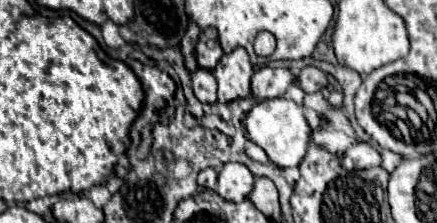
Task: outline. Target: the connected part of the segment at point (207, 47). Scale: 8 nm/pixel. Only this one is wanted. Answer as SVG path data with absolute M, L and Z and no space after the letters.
M206 29L202 35L200 35L200 41L196 45L196 57L198 57L198 65L200 69L208 69L212 71L220 57L222 57L222 49L220 49L220 43L218 43L218 35L214 33L214 29Z

